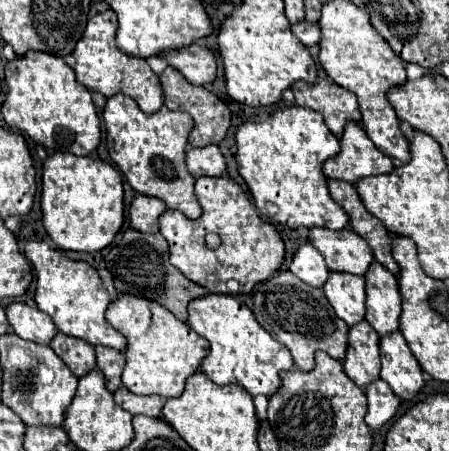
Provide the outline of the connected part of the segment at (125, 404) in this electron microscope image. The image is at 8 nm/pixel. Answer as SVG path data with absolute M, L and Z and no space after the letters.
M120 387L116 393L114 393L114 399L116 403L132 413L132 415L148 415L148 417L156 417L160 419L160 411L162 411L162 405L164 405L164 399L162 397L140 397L140 395L134 395L130 393L126 387Z

